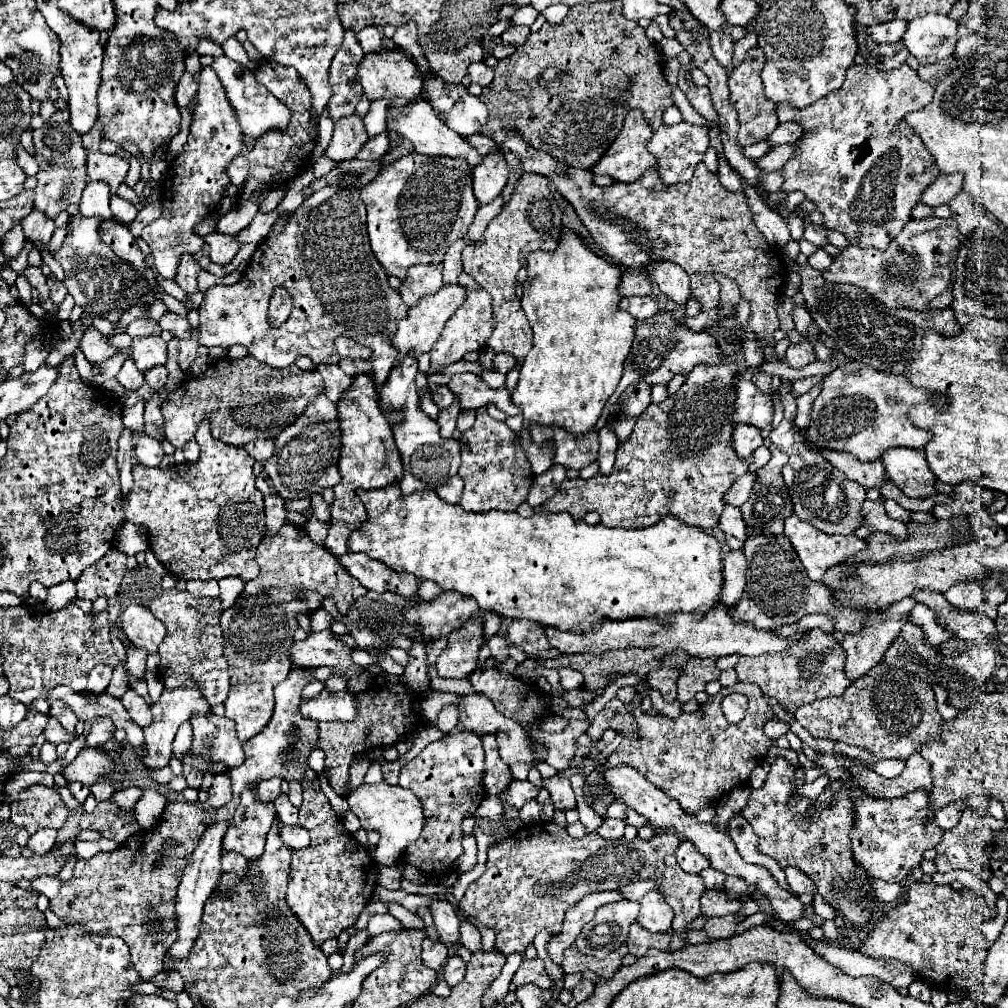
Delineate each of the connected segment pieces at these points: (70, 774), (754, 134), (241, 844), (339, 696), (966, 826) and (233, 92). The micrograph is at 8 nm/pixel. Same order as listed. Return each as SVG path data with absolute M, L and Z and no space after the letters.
M85 747L77 755L77 759L69 767L65 767L63 777L69 783L79 781L79 783L91 787L99 779L103 779L111 773L115 773L115 761L109 755L109 751L103 747Z
M753 47L747 51L743 63L739 67L735 67L731 71L729 77L729 89L731 89L731 103L737 109L739 115L739 143L745 145L753 145L759 143L763 139L767 139L775 127L777 127L777 115L775 115L775 103L767 101L765 91L763 91L763 81L761 81L761 69L763 69L765 57L763 51L759 47Z
M255 785L241 793L241 801L227 823L223 835L223 849L243 855L247 861L263 855L265 837L275 821L275 805L261 803L255 795Z
M321 691L313 699L301 699L299 711L313 721L351 721L355 717L355 695L349 691Z
M965 809L957 827L943 833L941 843L935 847L935 865L939 873L953 869L969 869L977 875L991 873L989 857L985 855L983 843L977 835L981 825L979 809Z
M225 55L217 57L211 67L215 69L215 73L219 75L219 79L223 83L225 95L227 95L229 103L233 105L233 109L237 113L237 123L239 123L243 135L255 139L255 137L259 137L259 135L263 135L263 133L267 133L271 129L283 129L283 127L287 127L287 123L291 119L289 109L283 103L279 103L279 99L275 99L267 91L267 87L263 87L261 83L257 83L255 75L247 67L239 65L237 61L233 61L233 59L225 57Z

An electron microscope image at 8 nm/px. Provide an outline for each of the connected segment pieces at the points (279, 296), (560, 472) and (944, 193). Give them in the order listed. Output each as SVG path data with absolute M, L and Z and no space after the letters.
M277 287L270 298L268 309L268 322L272 327L278 328L287 321L293 307L293 299L287 295L283 287Z
M553 465L551 469L547 469L543 475L535 477L527 503L531 507L539 507L543 505L547 499L551 499L555 495L555 491L559 489L561 481L565 479L565 467L563 465Z
M939 175L939 179L935 179L935 183L931 183L931 187L923 193L921 203L929 207L939 207L949 203L961 191L961 181L963 175Z

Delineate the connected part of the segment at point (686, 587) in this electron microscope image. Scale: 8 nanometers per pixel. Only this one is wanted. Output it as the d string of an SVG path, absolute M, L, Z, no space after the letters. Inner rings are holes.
M387 485L381 489L371 489L371 491L361 488L356 490L359 499L363 501L365 509L367 509L367 521L355 529L349 539L347 539L347 553L357 553L363 551L367 553L371 559L377 559L389 567L393 567L395 571L407 571L413 573L415 577L419 577L421 581L433 581L437 583L443 591L457 591L463 597L473 597L479 605L481 611L493 611L499 613L507 619L529 619L535 621L539 625L545 627L555 627L561 631L573 631L573 633L591 633L595 627L599 627L605 619L613 619L613 621L623 621L623 619L631 619L631 617L657 617L659 621L667 623L667 619L673 613L697 613L697 615L707 615L709 611L713 611L715 607L725 607L727 611L731 611L731 607L721 603L721 587L723 587L723 565L721 565L721 545L719 541L697 529L697 527L689 527L685 523L679 523L679 519L675 517L663 517L659 523L647 527L647 529L611 529L605 525L587 525L585 521L575 521L569 513L545 513L545 511L535 511L533 517L521 517L519 513L505 513L505 511L487 511L487 513L469 513L463 511L459 505L451 505L451 503L443 503L435 491L415 491L411 495L403 495L399 485Z

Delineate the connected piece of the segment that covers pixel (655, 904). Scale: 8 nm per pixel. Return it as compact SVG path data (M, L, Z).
M649 891L645 897L639 901L641 913L637 923L647 927L651 933L667 933L671 931L671 921L673 921L673 909L665 903L663 895L659 891Z

